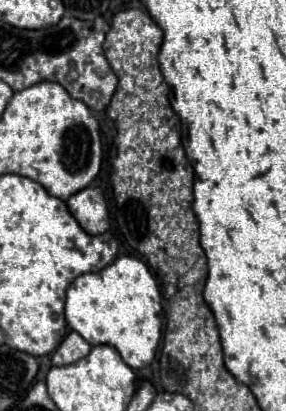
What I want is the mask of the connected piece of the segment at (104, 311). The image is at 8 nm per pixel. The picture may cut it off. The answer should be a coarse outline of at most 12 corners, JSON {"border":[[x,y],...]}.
{"border":[[134,257],[84,273],[66,321],[112,345],[132,369],[152,363],[162,295]]}

